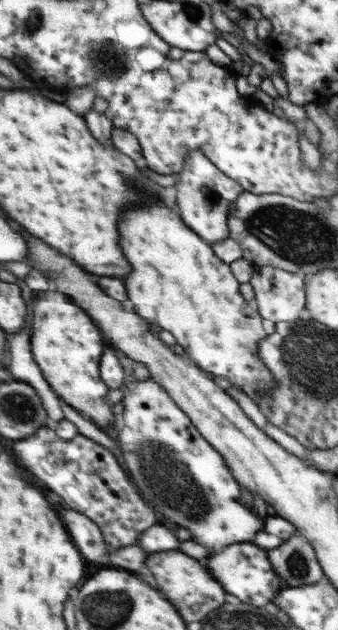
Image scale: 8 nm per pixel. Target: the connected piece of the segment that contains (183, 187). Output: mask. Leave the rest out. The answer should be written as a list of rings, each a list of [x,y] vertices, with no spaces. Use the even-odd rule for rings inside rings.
[[[190,152],[185,160],[185,167],[179,172],[176,188],[176,204],[180,208],[180,216],[185,224],[197,236],[204,238],[211,246],[222,239],[229,237],[227,220],[232,209],[232,204],[243,193],[244,187],[224,174],[214,166],[202,152]]]

